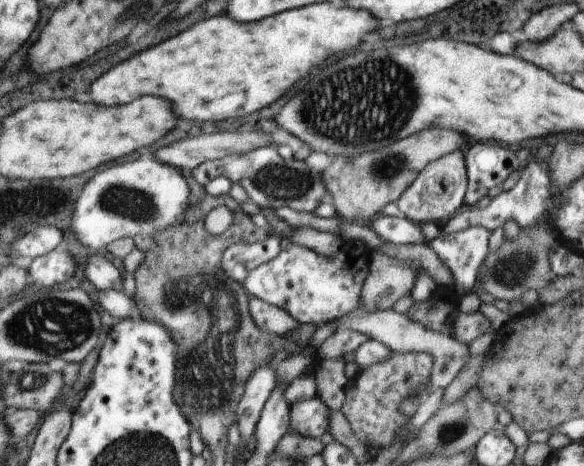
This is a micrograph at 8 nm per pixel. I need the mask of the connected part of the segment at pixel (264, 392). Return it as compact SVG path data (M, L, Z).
M265 365L264 367L258 368L248 380L246 387L244 388L244 393L242 399L239 401L236 410L236 422L240 430L240 436L242 442L239 446L244 443L244 449L246 447L247 439L254 434L256 430L257 421L260 419L261 411L263 410L264 404L270 399L272 390L276 386L276 366L275 365Z

